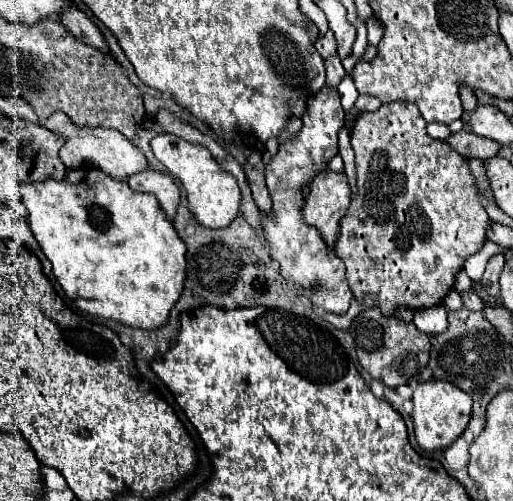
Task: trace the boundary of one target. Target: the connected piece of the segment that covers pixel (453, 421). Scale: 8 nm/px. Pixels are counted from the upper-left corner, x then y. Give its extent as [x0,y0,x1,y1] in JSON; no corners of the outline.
[412,380,472,450]

